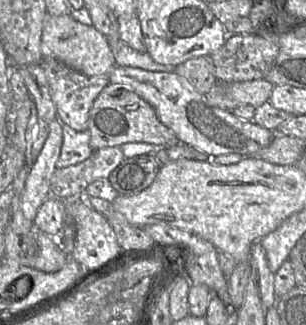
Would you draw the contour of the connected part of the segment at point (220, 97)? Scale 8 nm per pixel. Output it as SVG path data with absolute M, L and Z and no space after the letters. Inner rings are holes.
M264 78L233 83L217 82L205 97L209 104L226 111L244 105L257 108L269 100L273 87Z

